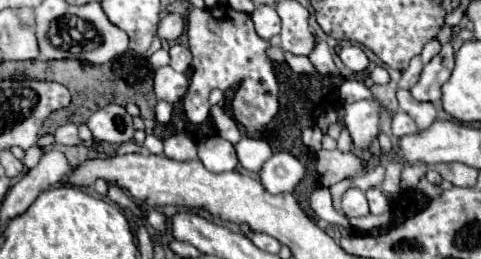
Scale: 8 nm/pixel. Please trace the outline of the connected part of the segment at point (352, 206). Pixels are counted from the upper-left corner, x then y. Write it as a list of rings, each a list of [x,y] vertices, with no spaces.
[[[350,188],[342,196],[342,210],[346,216],[366,216],[368,200],[360,188]]]

